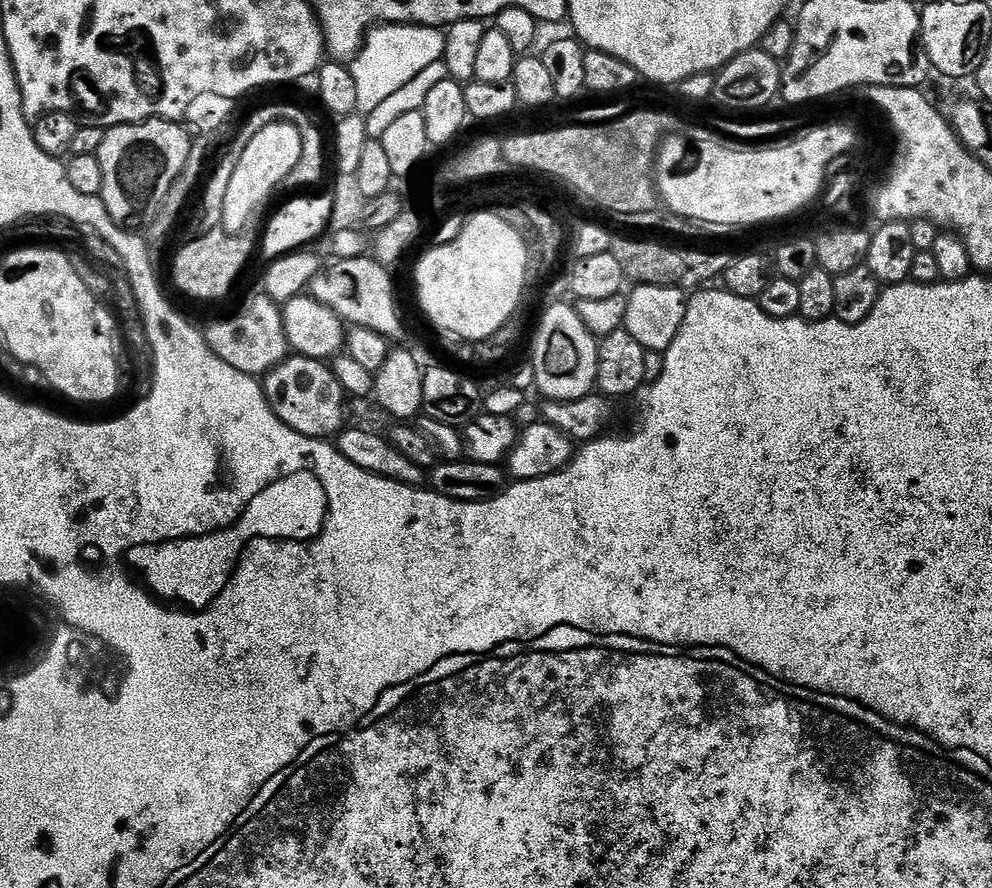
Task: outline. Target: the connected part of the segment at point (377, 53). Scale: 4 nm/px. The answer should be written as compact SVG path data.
M414 24L377 25L370 28L359 54L349 65L357 87L356 112L363 116L373 113L383 99L406 86L411 78L431 63L443 59L444 50L444 32L438 28Z

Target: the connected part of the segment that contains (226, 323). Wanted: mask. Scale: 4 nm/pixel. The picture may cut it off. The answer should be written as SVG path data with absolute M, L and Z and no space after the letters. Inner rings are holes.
M264 290L250 297L237 316L229 320L216 320L209 328L205 327L203 333L210 350L214 350L222 362L234 366L234 370L242 370L242 374L247 376L263 377L290 355L281 305L270 299Z

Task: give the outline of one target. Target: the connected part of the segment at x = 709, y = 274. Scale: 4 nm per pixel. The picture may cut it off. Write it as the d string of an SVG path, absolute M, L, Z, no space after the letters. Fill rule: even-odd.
M619 238L613 239L611 252L622 266L625 281L633 285L670 286L685 290L700 290L719 281L724 275L726 266L730 266L733 259L729 253L724 252L699 252L696 248L667 248L666 245L655 244L652 240L619 240Z

